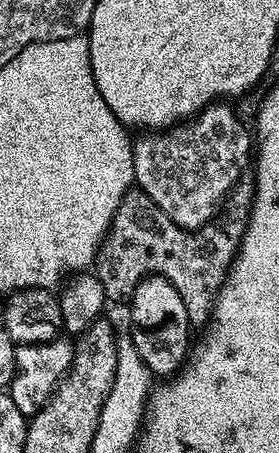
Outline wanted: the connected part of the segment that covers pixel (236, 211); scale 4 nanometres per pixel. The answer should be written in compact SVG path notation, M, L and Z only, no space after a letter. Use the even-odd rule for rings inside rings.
M245 174L233 187L221 208L221 221L206 224L203 228L188 230L177 226L144 192L132 190L125 194L117 214L107 231L107 237L95 255L93 275L101 282L108 301L130 301L137 286L147 276L164 276L181 294L185 310L192 325L208 323L215 300L224 282L231 263L239 252L239 243L251 217L255 201L255 177Z

